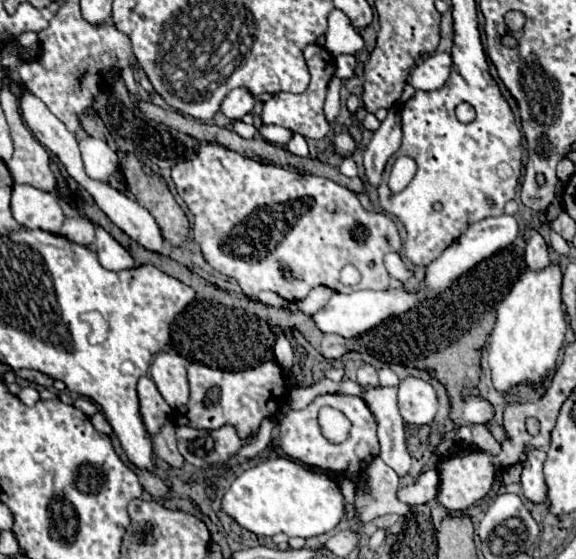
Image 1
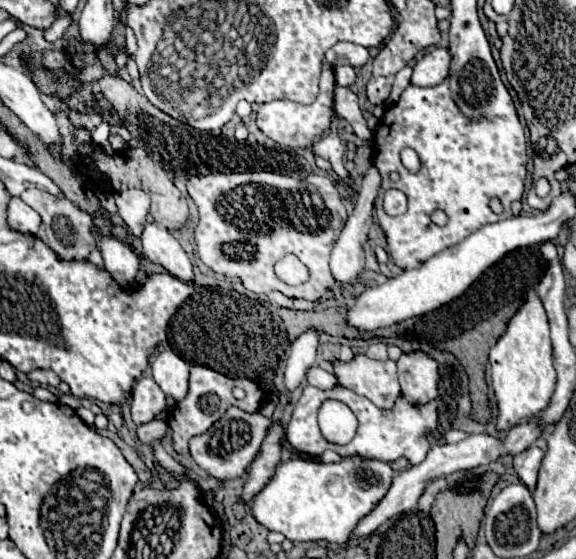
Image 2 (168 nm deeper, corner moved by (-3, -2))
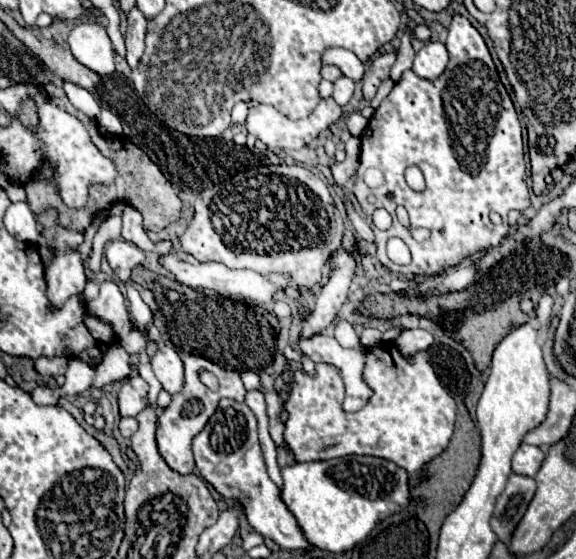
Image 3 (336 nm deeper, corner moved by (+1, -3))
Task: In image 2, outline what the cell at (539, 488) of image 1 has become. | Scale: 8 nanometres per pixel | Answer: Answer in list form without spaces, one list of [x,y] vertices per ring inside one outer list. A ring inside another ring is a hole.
[[[530,445],[528,449],[524,449],[522,453],[518,453],[514,457],[514,471],[518,473],[520,481],[524,485],[528,485],[530,491],[536,489],[536,479],[538,479],[538,469],[540,469],[542,457],[544,457],[544,451],[536,445]]]

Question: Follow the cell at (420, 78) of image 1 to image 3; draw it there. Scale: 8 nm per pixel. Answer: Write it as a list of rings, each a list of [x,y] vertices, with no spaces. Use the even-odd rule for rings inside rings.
[[[426,42],[414,58],[412,70],[426,80],[438,78],[448,64],[448,50],[442,42]]]

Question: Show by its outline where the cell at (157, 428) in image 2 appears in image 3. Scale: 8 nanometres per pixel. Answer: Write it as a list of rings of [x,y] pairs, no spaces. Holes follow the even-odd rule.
[[[120,418],[118,428],[120,428],[120,434],[122,434],[124,438],[130,438],[130,436],[136,432],[138,422],[136,422],[136,418]]]

